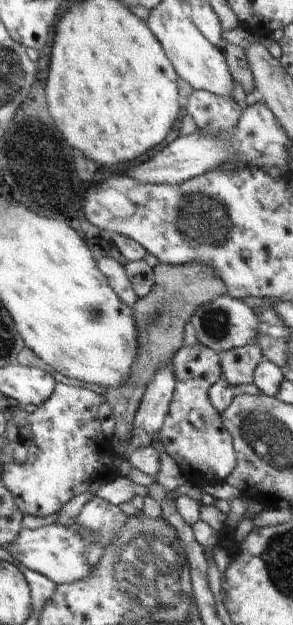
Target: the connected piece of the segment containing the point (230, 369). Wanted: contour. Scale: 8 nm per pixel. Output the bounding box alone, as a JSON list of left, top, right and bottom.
[220,346,264,386]

